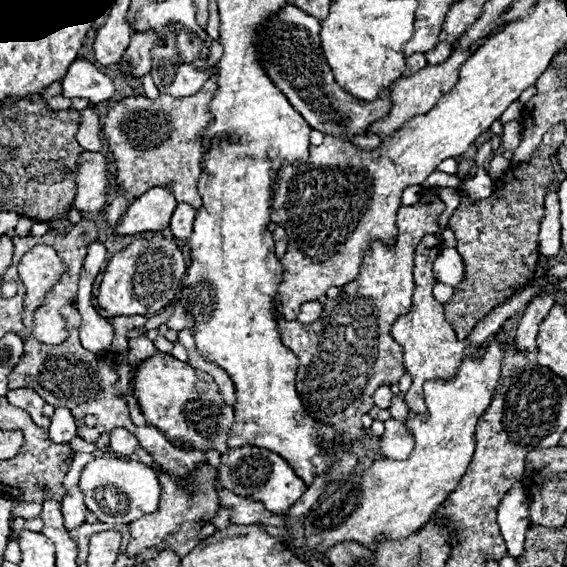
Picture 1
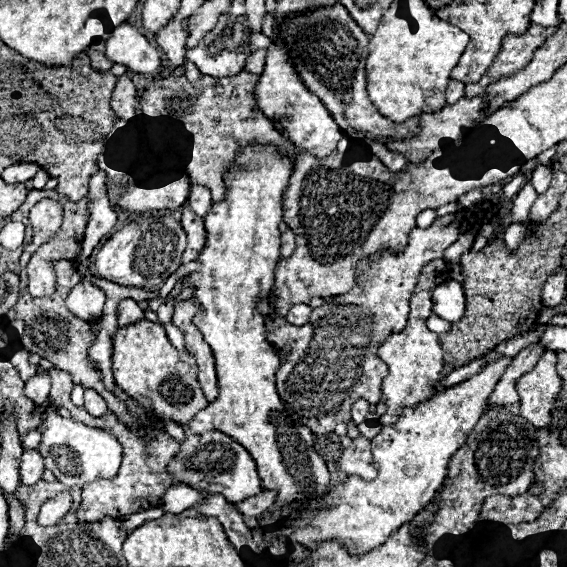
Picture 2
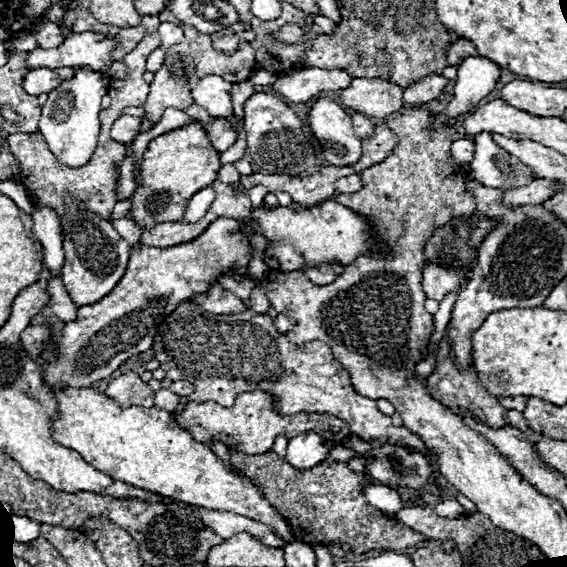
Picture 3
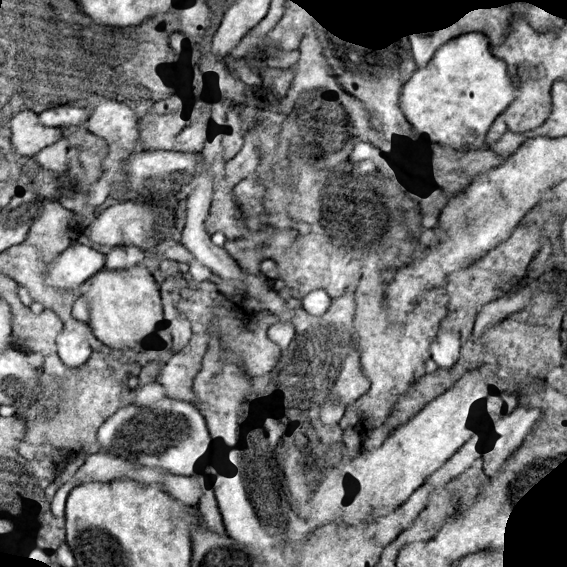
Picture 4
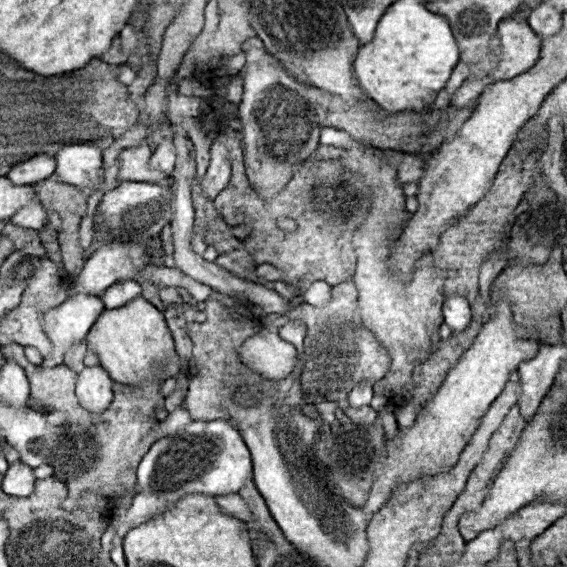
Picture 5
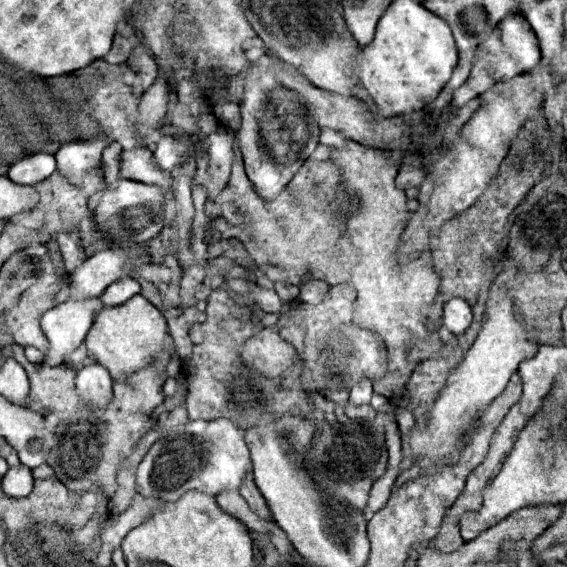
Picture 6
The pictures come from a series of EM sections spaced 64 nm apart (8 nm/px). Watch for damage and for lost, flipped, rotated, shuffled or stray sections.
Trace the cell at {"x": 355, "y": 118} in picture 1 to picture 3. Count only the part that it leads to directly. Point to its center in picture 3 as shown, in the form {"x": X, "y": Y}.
{"x": 529, "y": 252}

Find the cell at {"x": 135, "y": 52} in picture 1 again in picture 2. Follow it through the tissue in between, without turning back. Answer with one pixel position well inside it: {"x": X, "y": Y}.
{"x": 203, "y": 23}

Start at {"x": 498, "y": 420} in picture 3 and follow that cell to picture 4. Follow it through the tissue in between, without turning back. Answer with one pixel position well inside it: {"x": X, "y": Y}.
{"x": 450, "y": 171}

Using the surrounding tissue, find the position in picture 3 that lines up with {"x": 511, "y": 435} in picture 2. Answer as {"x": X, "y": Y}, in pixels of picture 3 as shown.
{"x": 191, "y": 541}

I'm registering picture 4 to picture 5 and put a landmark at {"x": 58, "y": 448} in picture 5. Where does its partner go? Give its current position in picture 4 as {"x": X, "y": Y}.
{"x": 26, "y": 390}

